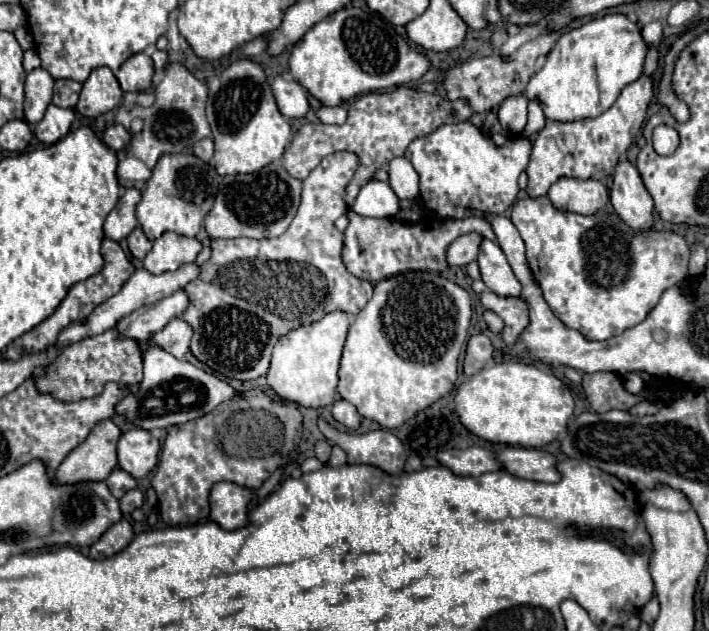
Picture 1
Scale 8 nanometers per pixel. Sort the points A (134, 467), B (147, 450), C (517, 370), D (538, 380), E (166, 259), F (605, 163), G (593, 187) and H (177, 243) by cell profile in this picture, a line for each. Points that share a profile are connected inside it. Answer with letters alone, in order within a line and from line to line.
A B
C D
E H
F
G

